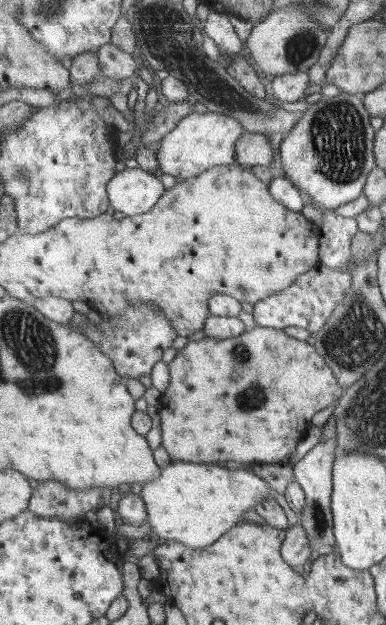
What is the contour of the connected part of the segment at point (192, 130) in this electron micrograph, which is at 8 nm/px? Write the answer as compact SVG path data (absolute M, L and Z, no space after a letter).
M193 111L154 146L161 165L160 172L174 177L194 178L213 166L233 165L237 162L237 150L235 150L237 141L245 131L241 121L235 117L217 112Z

